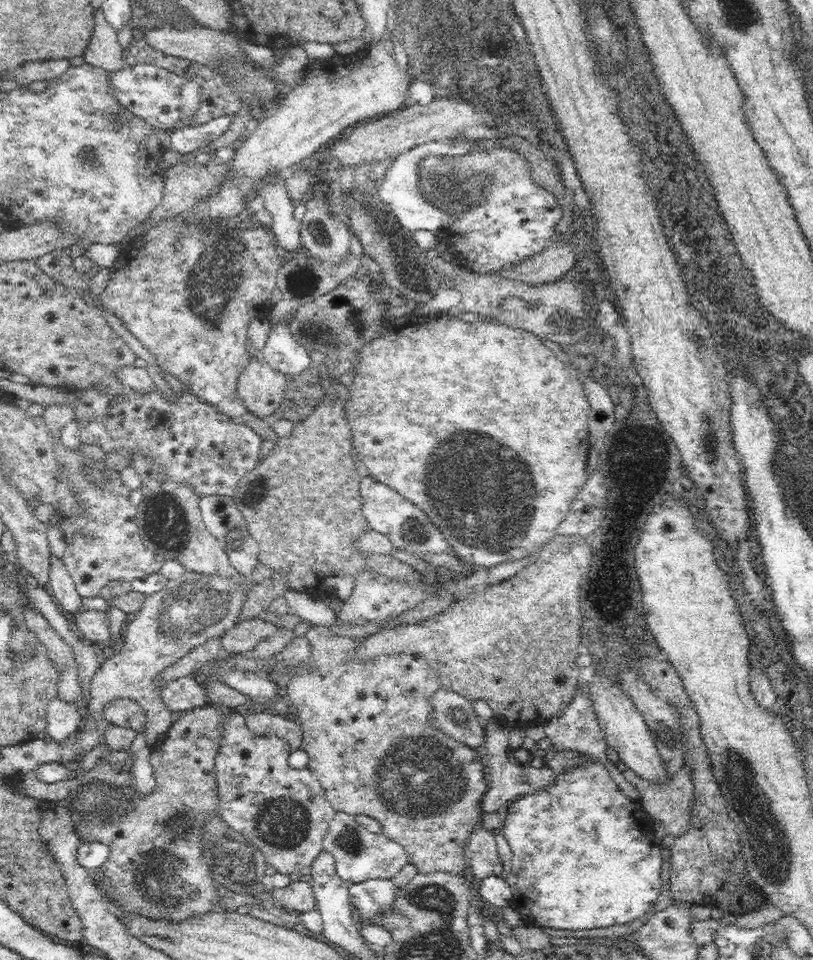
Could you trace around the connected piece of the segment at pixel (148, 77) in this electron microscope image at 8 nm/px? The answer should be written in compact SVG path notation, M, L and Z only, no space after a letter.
M125 64L118 72L110 72L112 89L115 91L120 105L125 109L160 129L180 127L180 120L190 121L197 116L202 103L202 88L199 84L180 76L167 68L152 64Z

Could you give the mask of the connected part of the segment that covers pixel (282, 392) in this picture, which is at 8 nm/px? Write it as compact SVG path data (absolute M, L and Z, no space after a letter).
M255 356L250 358L238 378L237 395L248 412L266 418L278 412L281 402L289 397L288 380L266 361Z

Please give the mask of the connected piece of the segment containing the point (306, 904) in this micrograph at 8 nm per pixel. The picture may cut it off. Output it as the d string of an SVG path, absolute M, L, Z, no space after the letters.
M308 878L294 879L283 888L271 890L273 902L298 915L316 909L316 897Z

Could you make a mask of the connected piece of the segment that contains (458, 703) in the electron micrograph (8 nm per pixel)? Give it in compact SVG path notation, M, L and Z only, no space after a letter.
M440 686L430 703L430 725L434 728L473 749L479 749L485 743L487 719L476 715L472 702L466 701L461 694Z

